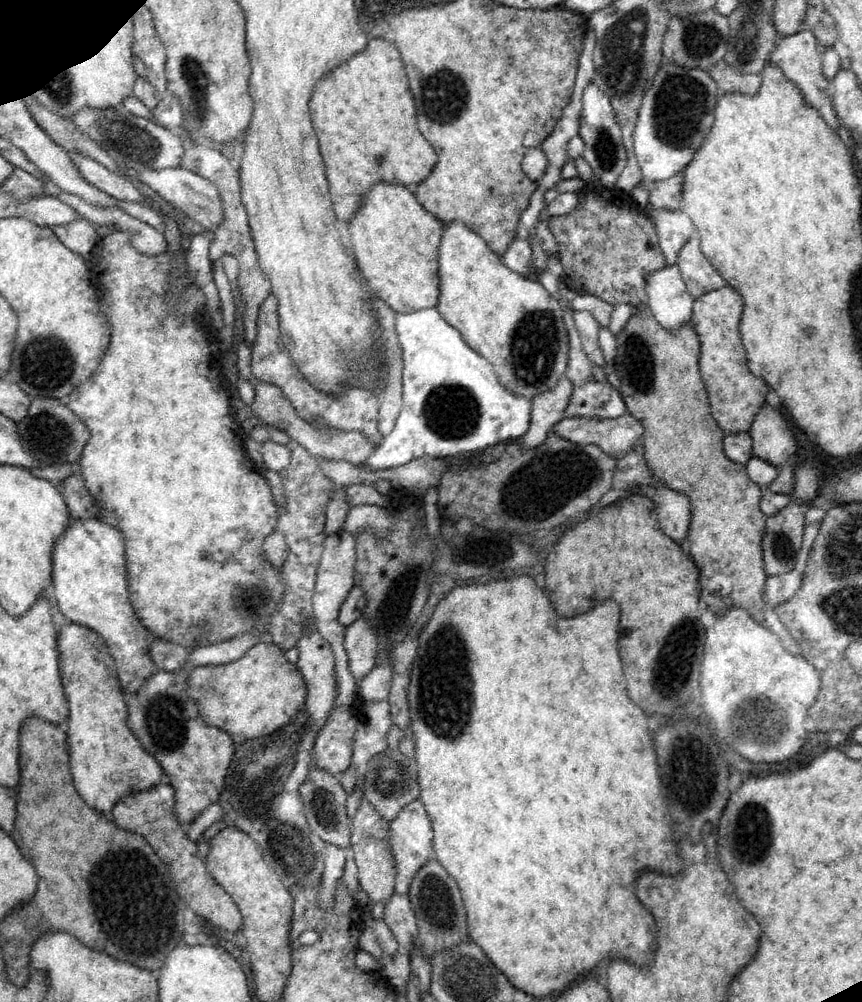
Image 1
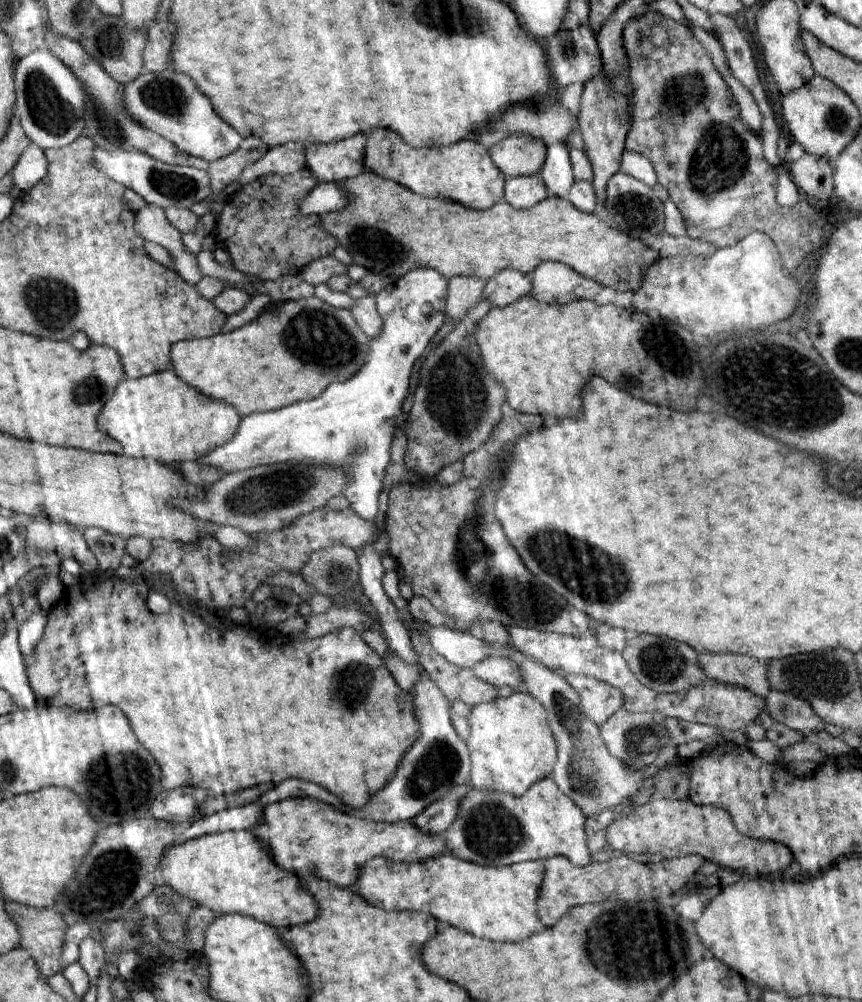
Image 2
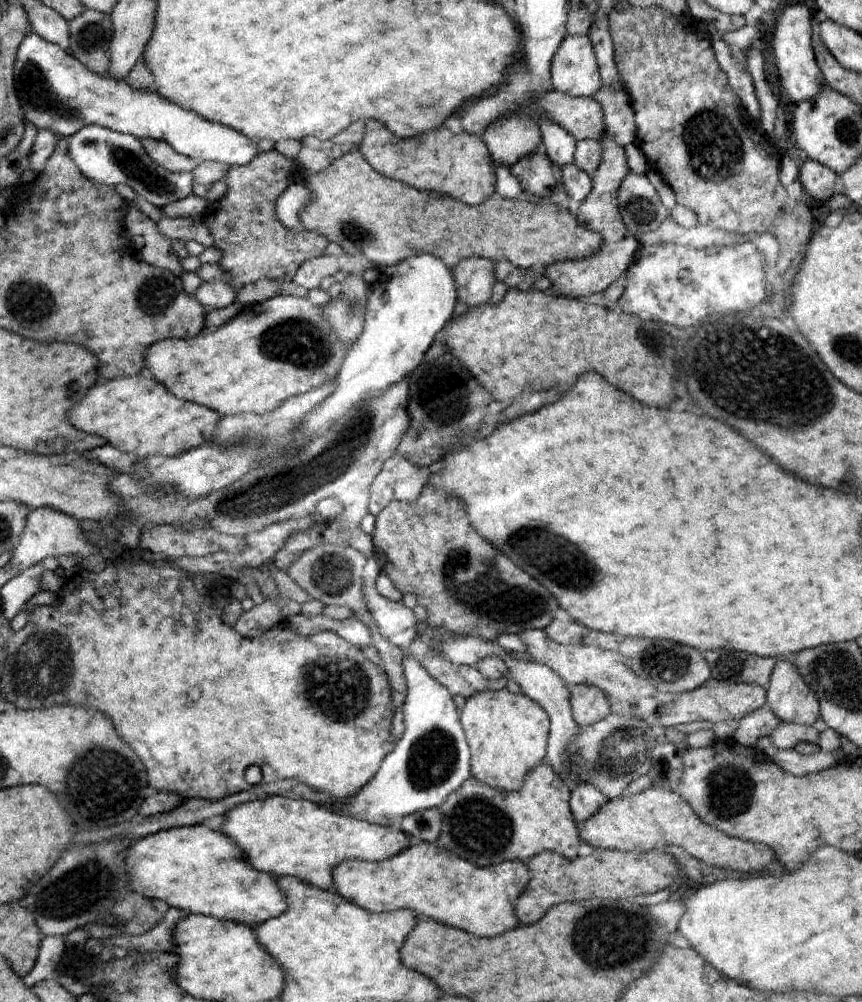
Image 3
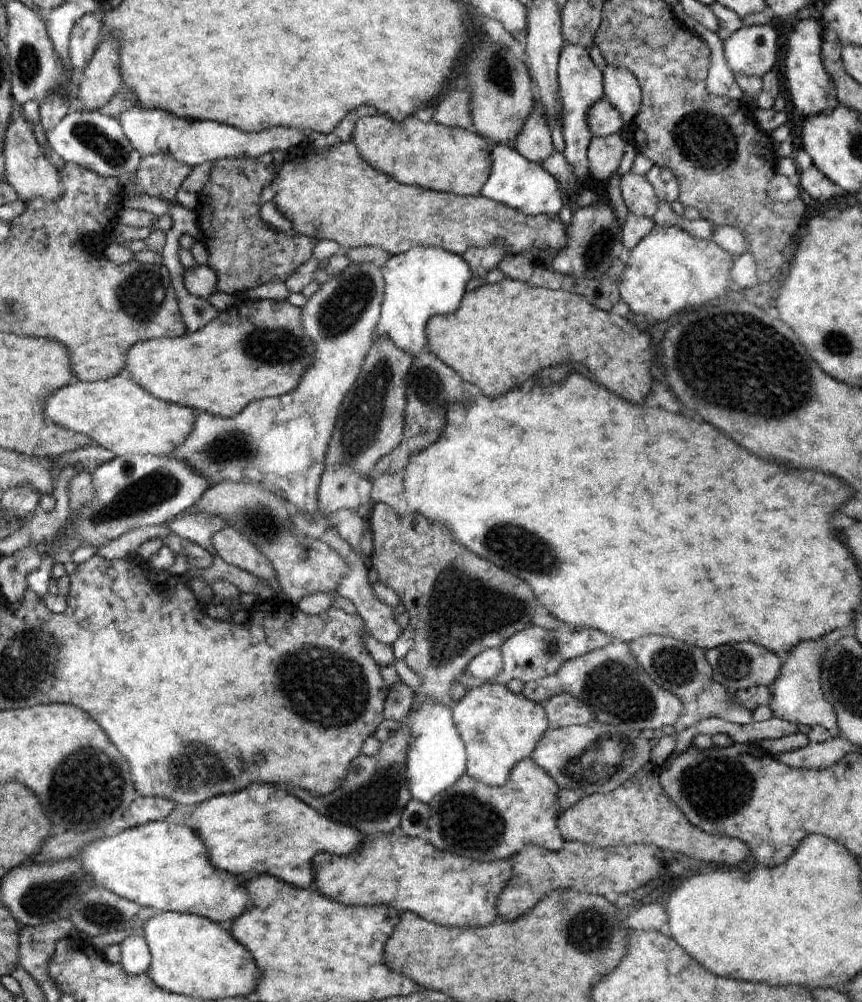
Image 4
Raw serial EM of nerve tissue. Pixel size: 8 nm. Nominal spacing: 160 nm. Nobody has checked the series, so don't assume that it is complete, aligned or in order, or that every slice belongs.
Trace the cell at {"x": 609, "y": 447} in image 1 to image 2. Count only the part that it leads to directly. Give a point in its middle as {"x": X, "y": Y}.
{"x": 464, "y": 293}

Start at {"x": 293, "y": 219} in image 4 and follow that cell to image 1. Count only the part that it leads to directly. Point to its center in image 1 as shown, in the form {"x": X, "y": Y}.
{"x": 683, "y": 445}

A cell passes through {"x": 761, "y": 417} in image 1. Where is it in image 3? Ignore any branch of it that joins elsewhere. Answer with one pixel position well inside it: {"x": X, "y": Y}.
{"x": 514, "y": 138}

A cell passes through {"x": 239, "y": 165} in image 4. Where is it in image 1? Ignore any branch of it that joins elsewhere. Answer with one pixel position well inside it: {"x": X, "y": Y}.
{"x": 608, "y": 249}

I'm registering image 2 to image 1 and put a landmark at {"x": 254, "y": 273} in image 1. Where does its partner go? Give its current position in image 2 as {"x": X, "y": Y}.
{"x": 147, "y": 556}

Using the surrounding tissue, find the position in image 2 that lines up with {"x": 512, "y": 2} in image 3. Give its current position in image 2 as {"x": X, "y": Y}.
{"x": 512, "y": 2}

